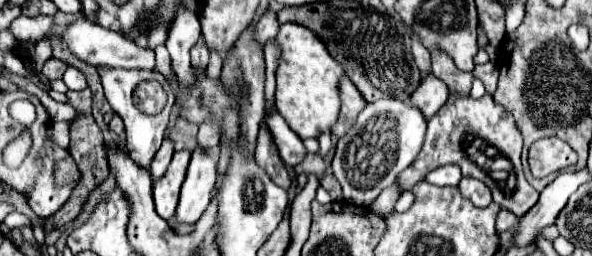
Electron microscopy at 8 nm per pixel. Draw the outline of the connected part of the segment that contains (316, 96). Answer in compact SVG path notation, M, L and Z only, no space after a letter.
M281 24L279 34L273 42L281 50L279 66L277 66L277 90L275 90L275 106L279 114L285 118L289 128L301 138L317 138L321 132L329 130L339 114L339 92L337 84L343 76L343 68L331 58L325 44L319 38L299 24Z

